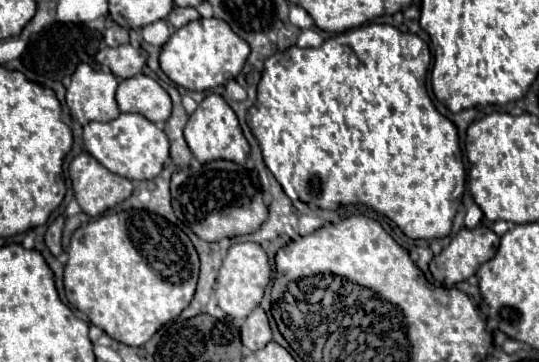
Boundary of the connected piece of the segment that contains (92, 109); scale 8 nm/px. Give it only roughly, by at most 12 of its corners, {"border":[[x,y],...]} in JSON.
{"border":[[80,63],[66,89],[72,119],[120,115],[118,79]]}

